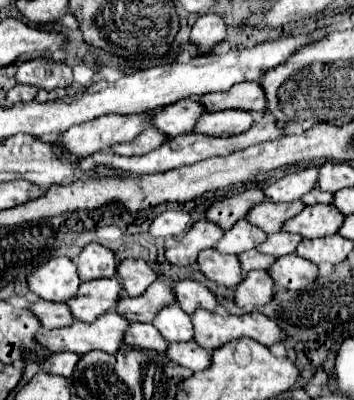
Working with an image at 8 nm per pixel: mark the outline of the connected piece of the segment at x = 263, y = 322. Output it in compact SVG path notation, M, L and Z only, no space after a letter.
M196 309L190 319L194 325L194 341L206 351L214 351L220 345L242 337L250 337L266 347L284 339L280 327L262 313L248 313L238 317Z

